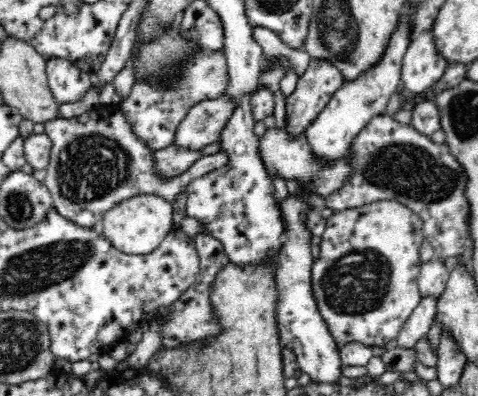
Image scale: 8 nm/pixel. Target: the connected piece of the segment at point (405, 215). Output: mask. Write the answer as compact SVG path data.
M381 200L358 208L337 211L326 219L319 243L319 256L313 260L312 294L330 335L339 346L356 342L372 347L394 343L406 318L420 304L417 286L421 266L420 246L424 240L422 219L410 208L396 201Z

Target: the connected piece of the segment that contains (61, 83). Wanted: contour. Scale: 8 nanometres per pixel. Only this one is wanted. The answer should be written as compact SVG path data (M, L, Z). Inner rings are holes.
M52 56L46 64L47 81L58 104L76 102L94 86L94 78L73 66L70 61Z

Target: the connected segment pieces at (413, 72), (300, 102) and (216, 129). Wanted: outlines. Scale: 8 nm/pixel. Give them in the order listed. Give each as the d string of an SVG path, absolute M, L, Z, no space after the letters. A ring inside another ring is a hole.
M432 34L413 35L412 44L403 58L401 69L401 88L412 94L430 89L449 67L435 50Z
M312 59L293 94L285 102L287 131L294 137L303 134L304 128L324 110L332 94L344 82L340 69L329 60Z
M228 97L203 100L188 109L180 120L172 146L184 151L200 151L219 140L224 124L232 116L234 101Z

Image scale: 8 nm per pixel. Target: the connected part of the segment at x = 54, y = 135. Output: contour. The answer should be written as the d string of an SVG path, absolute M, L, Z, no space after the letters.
M99 104L72 118L58 117L44 123L51 141L50 158L43 180L53 198L53 207L68 220L84 228L99 228L102 216L114 204L143 194L161 196L171 203L198 177L226 166L229 154L223 150L200 157L180 176L158 177L152 167L152 149L146 147L126 123L118 107Z

